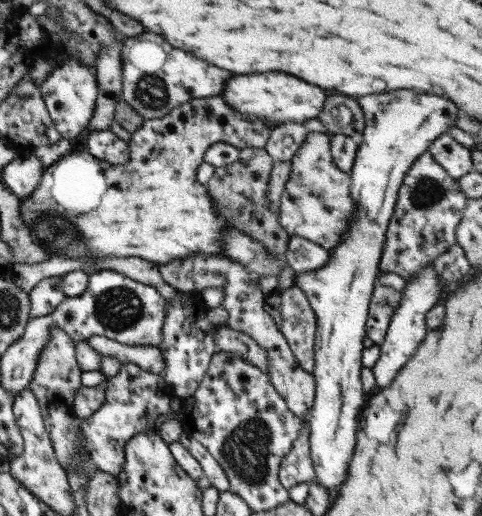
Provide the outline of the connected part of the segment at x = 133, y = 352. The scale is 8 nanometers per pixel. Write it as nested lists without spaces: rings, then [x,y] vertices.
[[[89,336],[86,341],[101,356],[111,356],[121,364],[130,362],[138,368],[162,375],[165,364],[157,347],[128,346],[100,336]]]

